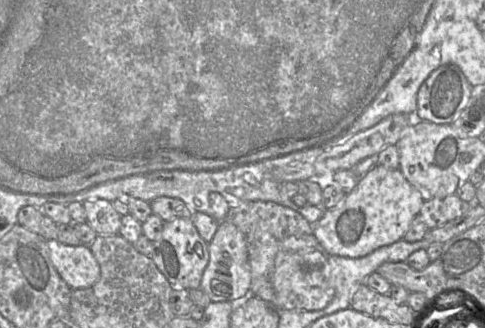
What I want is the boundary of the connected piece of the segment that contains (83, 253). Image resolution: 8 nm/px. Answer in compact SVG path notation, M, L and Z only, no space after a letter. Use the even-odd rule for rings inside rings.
M55 239L46 245L52 265L70 289L93 286L100 278L100 267L87 245L66 245Z

